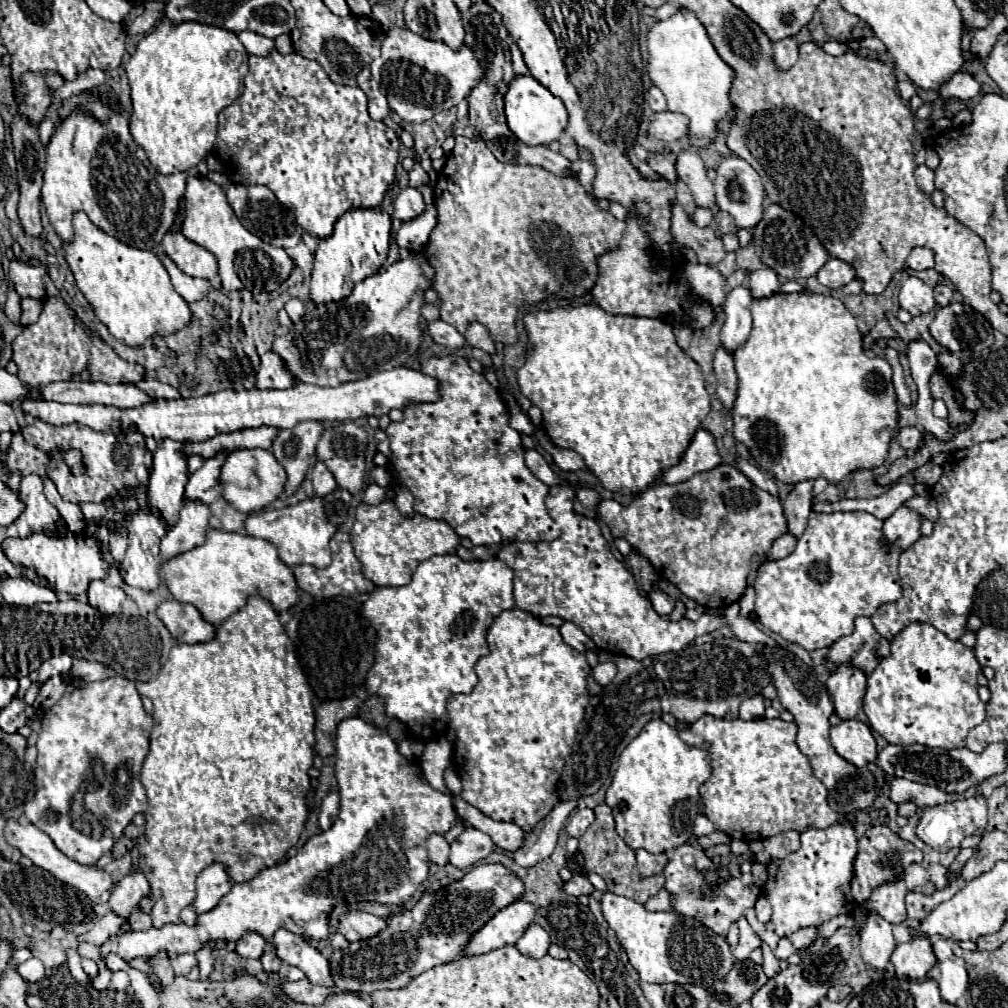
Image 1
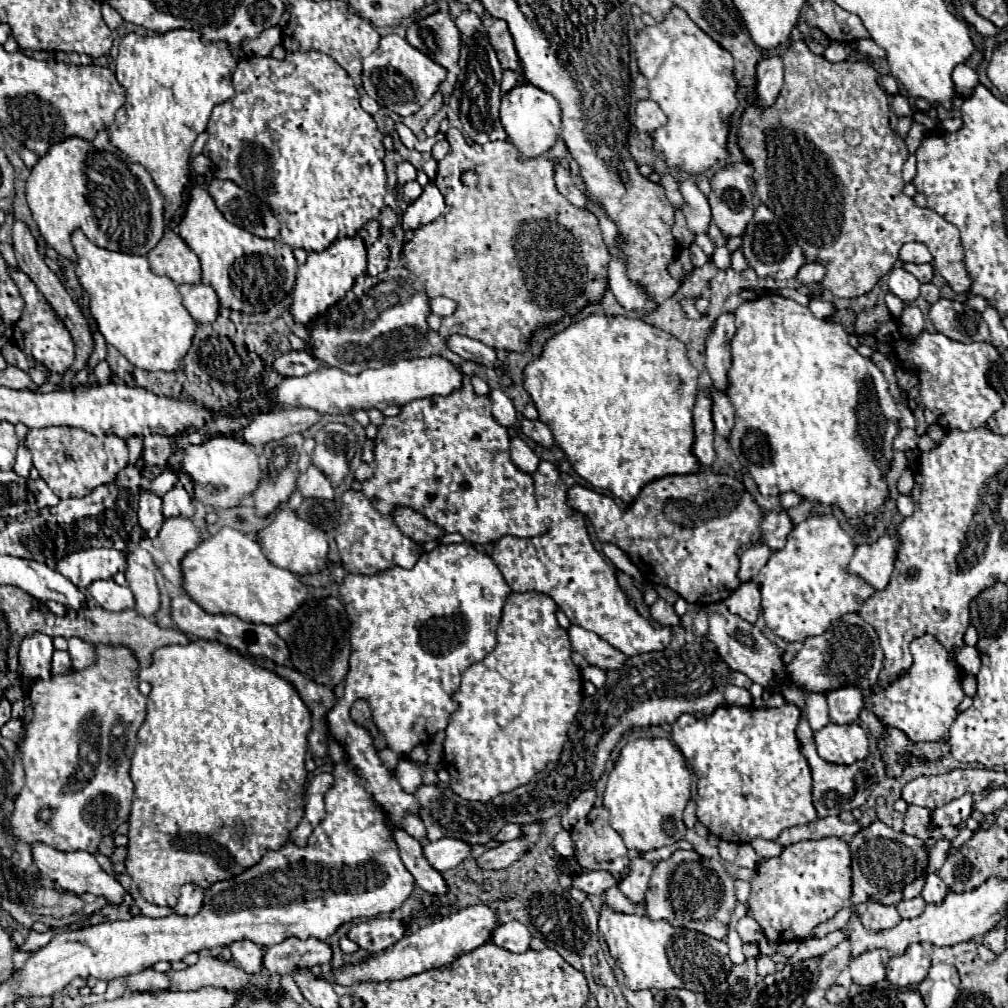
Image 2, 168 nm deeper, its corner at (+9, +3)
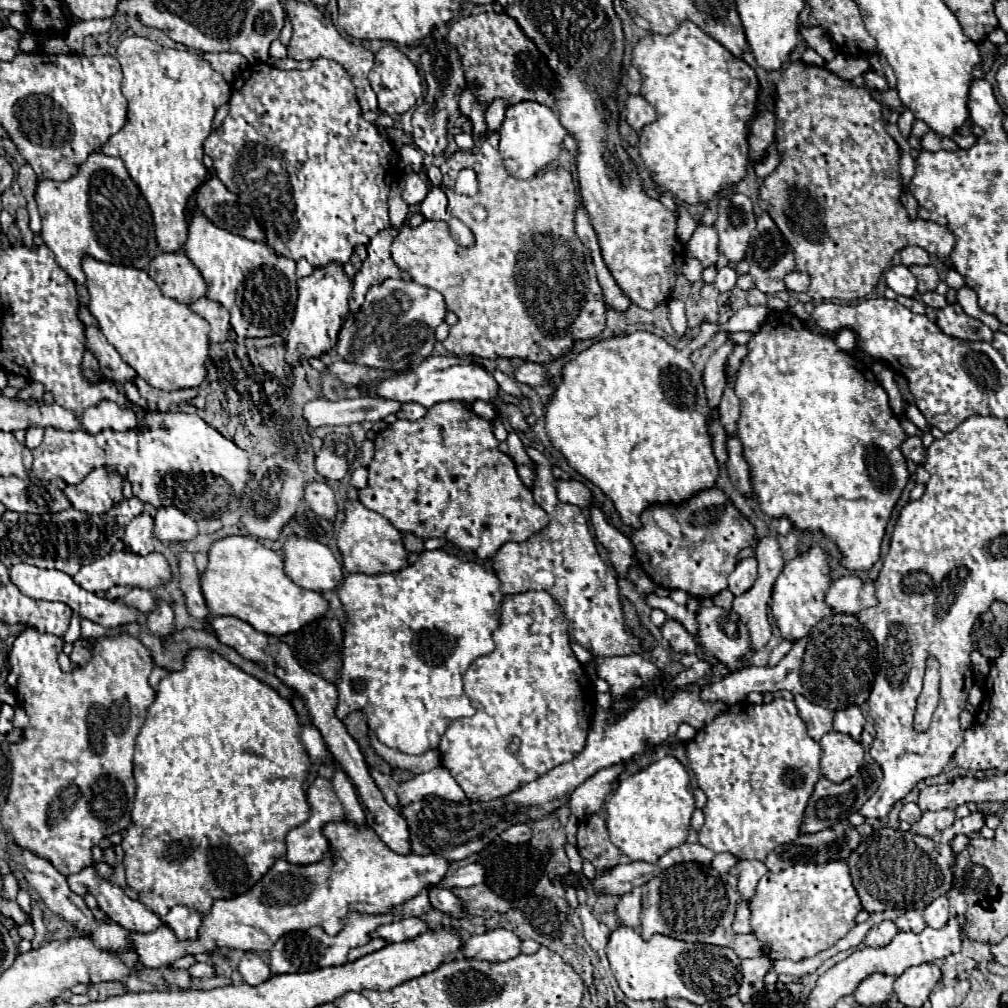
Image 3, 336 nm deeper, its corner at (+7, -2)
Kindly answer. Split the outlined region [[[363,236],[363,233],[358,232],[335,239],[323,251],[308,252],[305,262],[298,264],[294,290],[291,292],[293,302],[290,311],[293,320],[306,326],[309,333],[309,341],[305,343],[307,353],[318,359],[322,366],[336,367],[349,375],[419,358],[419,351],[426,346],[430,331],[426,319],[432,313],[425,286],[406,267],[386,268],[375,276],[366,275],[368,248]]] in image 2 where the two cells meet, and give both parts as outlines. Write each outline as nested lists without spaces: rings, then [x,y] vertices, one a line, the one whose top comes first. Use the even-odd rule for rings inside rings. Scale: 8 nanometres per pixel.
[[[358,232],[355,235],[335,239],[323,251],[308,252],[305,262],[298,264],[294,290],[291,292],[293,302],[290,305],[295,322],[307,326],[307,323],[310,323],[317,315],[343,300],[353,282],[366,274],[368,248],[363,236],[363,233]]]
[[[404,266],[386,268],[375,276],[361,275],[353,282],[343,300],[331,305],[307,323],[309,341],[305,343],[306,351],[318,359],[322,366],[336,367],[349,375],[358,375],[365,369],[380,368],[401,360],[419,358],[419,351],[426,346],[430,331],[426,320],[432,313],[429,300],[421,280]]]

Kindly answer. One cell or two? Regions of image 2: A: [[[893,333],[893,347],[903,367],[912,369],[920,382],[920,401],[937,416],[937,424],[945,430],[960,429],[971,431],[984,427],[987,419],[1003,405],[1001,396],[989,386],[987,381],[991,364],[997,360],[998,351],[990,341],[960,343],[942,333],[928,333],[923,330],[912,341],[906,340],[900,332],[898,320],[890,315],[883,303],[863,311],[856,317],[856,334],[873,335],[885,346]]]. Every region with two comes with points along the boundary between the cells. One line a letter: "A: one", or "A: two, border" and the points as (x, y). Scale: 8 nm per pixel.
A: one

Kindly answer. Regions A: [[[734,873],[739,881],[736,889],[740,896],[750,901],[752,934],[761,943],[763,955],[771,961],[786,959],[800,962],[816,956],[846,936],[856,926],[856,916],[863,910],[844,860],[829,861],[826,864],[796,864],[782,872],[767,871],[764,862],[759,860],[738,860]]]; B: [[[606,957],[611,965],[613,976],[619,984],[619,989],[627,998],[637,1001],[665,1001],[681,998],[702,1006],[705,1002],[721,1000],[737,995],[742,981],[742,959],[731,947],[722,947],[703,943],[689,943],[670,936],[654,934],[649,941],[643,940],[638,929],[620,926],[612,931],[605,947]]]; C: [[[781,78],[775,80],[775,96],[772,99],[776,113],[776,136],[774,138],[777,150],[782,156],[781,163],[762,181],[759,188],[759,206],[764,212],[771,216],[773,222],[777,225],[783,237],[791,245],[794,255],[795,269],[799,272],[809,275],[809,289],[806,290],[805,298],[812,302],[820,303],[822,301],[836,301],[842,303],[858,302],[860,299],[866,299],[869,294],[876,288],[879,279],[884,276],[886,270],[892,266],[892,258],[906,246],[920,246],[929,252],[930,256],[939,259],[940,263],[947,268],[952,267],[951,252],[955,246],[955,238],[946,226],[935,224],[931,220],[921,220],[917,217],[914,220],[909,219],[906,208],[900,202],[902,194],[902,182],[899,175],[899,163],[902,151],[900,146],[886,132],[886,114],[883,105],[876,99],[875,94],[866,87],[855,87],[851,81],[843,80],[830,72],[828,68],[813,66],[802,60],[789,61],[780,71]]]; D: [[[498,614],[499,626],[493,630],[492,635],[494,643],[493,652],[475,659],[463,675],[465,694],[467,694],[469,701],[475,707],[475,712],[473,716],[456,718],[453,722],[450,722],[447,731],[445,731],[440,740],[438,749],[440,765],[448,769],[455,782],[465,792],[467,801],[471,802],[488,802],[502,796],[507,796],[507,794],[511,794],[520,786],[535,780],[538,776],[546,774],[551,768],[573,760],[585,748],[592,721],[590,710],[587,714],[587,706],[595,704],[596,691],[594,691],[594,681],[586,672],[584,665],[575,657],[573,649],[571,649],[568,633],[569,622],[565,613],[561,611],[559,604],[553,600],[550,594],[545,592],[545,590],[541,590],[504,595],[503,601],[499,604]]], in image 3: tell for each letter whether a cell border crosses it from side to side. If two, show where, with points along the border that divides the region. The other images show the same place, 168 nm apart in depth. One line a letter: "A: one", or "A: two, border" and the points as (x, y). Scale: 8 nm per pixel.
A: two, border (768, 871), (758, 880), (751, 900)
B: one
C: one
D: one

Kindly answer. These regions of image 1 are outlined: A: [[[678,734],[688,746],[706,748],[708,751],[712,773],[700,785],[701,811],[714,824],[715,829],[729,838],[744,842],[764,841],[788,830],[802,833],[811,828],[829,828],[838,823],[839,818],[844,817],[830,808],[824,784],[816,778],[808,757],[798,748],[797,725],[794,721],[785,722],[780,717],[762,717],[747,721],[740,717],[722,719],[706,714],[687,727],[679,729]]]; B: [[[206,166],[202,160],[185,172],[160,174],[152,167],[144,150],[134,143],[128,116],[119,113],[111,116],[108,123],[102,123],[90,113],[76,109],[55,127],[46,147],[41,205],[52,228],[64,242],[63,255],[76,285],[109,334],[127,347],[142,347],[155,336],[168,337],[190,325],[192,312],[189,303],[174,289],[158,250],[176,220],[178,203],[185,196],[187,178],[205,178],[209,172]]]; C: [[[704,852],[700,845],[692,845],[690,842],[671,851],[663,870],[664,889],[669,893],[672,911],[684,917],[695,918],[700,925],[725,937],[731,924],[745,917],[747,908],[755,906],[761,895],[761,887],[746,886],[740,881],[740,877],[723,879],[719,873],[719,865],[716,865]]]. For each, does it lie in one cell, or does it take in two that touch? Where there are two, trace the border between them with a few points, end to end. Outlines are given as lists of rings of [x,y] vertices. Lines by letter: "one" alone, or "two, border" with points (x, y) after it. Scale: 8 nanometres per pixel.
A: one
B: two, border (64, 243), (72, 238), (73, 214), (81, 211), (103, 231), (127, 245), (157, 252)
C: one

